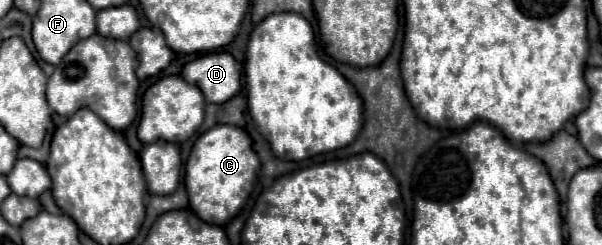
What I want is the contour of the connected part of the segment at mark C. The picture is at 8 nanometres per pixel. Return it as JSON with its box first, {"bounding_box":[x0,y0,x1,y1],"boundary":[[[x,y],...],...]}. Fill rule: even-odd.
{"bounding_box":[185,124,261,226],"boundary":[[[229,124],[213,126],[211,130],[207,130],[197,138],[185,166],[185,186],[191,210],[207,224],[225,226],[249,198],[259,166],[261,160],[253,150],[253,140],[243,128]],[[241,186],[243,186],[243,198],[241,198]]]}

